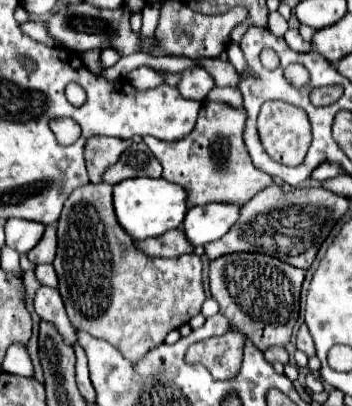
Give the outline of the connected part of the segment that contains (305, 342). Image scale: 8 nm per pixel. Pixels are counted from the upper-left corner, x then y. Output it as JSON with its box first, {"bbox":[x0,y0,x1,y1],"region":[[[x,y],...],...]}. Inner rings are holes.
{"bbox":[297,325,315,357],"region":[[[305,325],[299,327],[299,333],[297,333],[297,349],[305,351],[309,357],[315,355],[315,345],[313,345],[313,339],[311,339],[311,333]]]}

